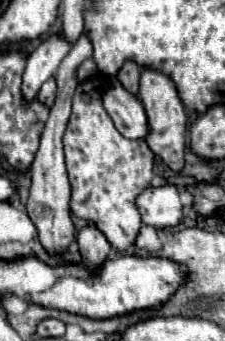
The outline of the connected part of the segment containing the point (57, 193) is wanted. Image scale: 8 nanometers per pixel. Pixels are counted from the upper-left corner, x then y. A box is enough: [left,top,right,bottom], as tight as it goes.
[27,31,93,253]

